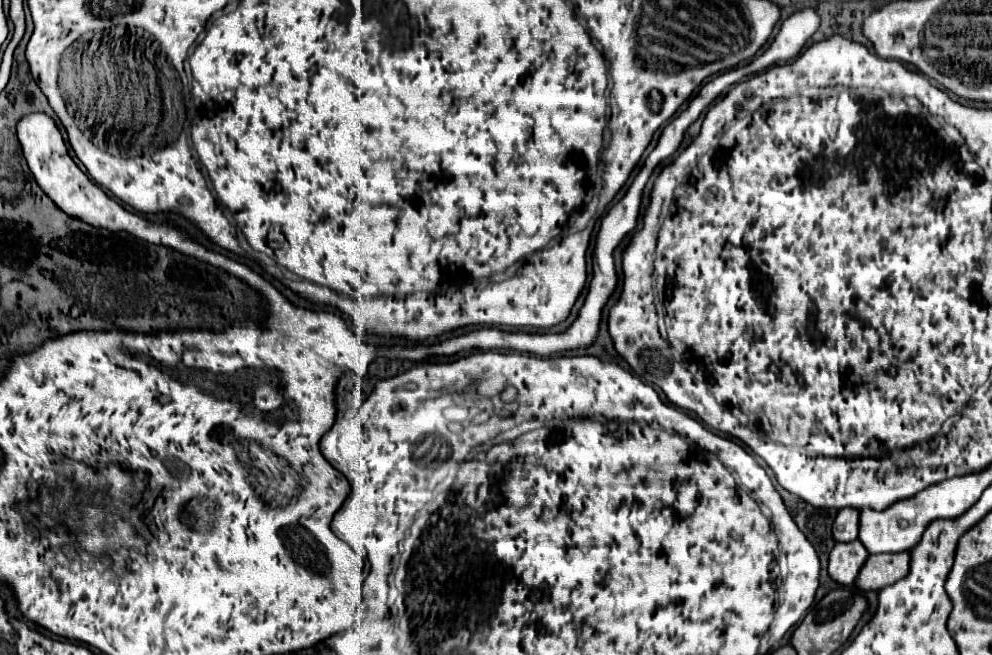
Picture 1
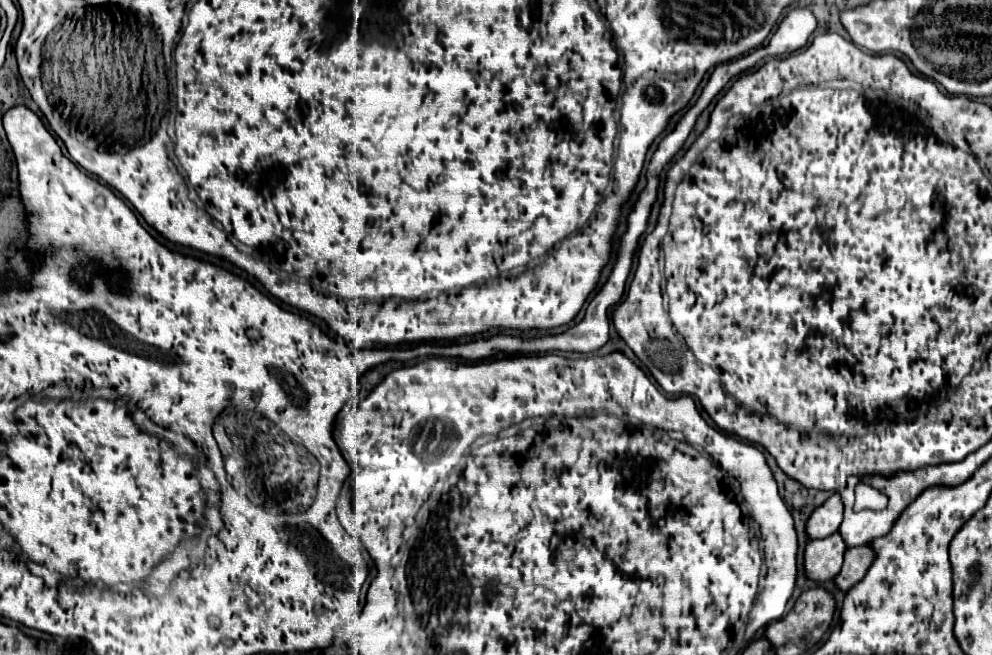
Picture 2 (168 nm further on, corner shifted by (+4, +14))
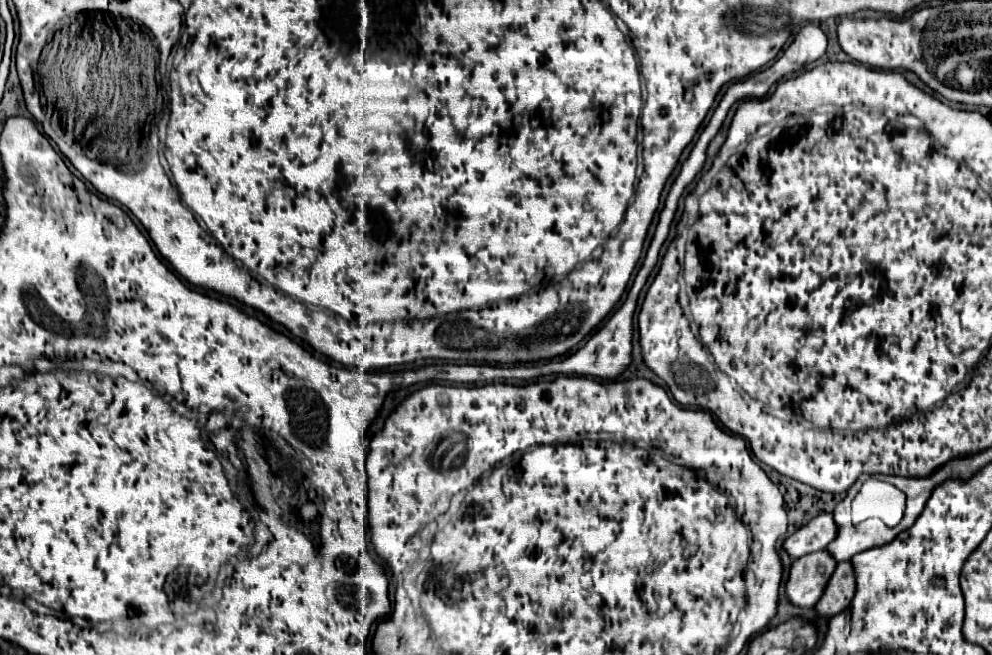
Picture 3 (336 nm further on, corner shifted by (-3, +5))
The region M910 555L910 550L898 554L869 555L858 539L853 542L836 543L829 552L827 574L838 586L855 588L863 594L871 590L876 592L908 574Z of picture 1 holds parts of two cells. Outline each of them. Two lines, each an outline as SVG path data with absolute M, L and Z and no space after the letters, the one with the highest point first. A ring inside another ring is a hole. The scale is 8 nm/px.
M858 539L853 542L836 543L829 552L827 574L838 586L853 588L856 575L868 559L868 555Z
M910 550L898 554L868 555L856 575L853 588L864 594L894 584L908 574L910 555Z

